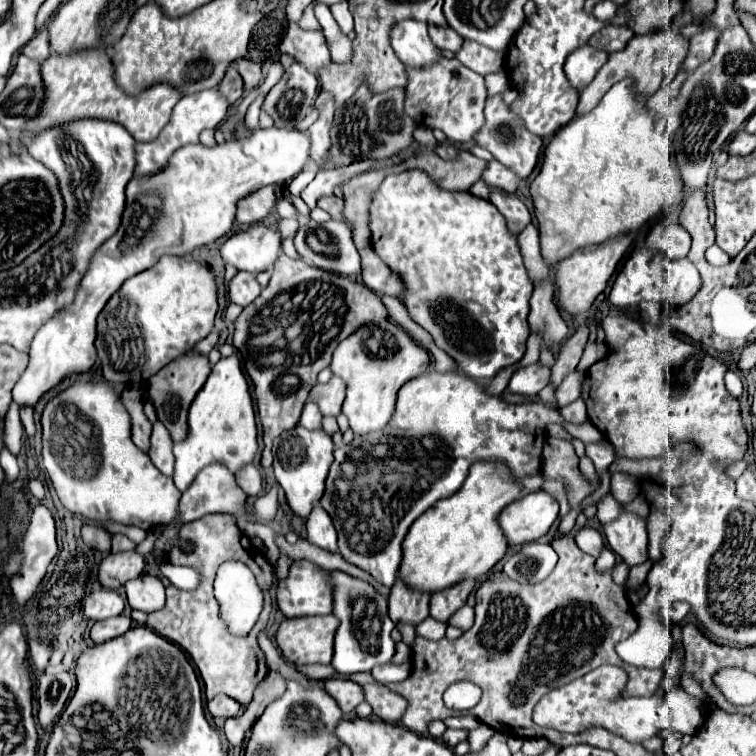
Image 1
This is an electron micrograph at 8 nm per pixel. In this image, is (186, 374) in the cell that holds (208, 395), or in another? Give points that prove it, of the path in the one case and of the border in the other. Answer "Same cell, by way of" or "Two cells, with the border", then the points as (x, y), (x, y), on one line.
Two cells, with the border (175, 442), (182, 442), (189, 433), (189, 410), (198, 391), (202, 389), (206, 379), (208, 379), (211, 366)

